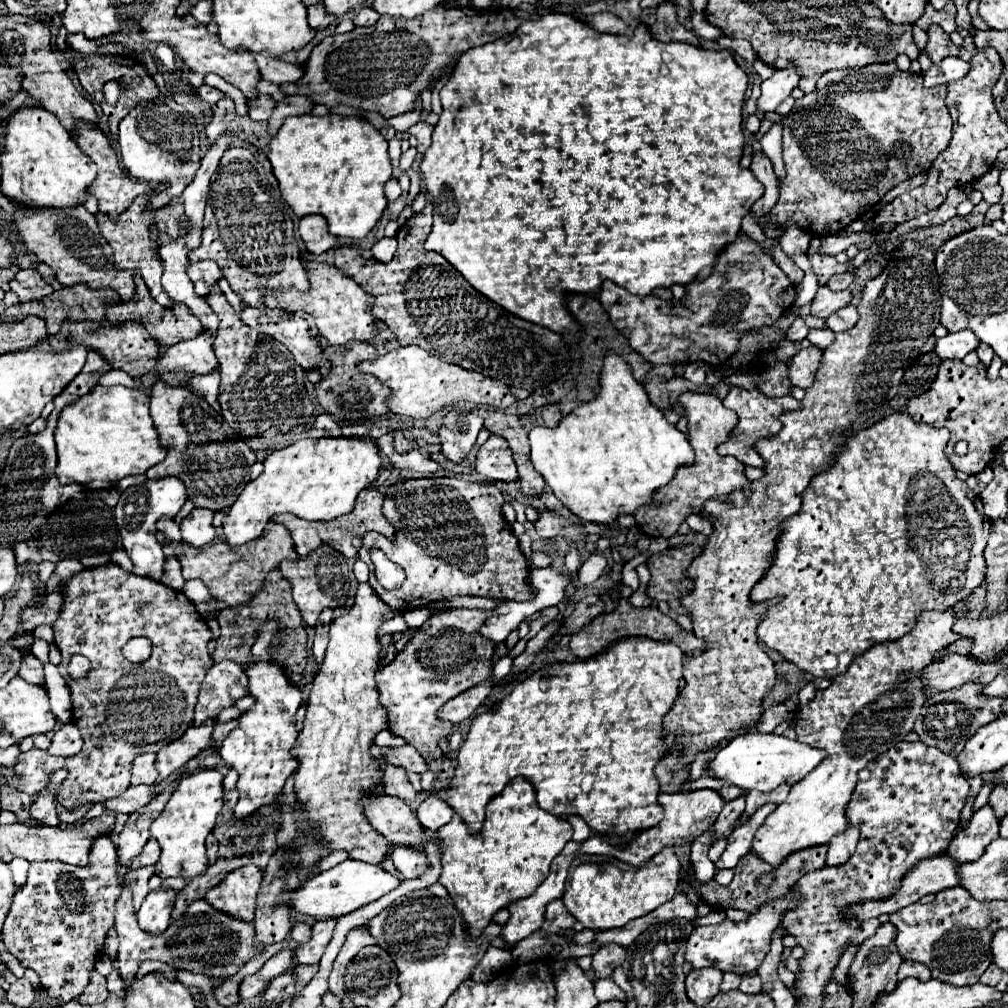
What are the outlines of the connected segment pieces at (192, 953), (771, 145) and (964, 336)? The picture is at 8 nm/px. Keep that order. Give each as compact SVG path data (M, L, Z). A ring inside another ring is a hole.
M121 886L121 898L115 904L115 930L119 934L119 958L117 970L123 978L125 986L131 986L141 962L145 960L159 960L177 970L199 972L209 978L229 978L233 976L245 962L249 962L255 954L263 950L263 946L255 946L255 926L253 922L243 922L231 918L223 912L217 912L205 900L197 900L189 906L187 914L171 924L163 934L151 936L137 926L137 914L131 904L129 886Z
M773 124L773 128L763 136L761 146L763 146L767 158L773 162L775 176L781 184L785 178L785 162L783 162L783 154L781 154L781 124Z
M961 330L955 334L947 334L945 338L939 338L935 352L941 360L953 360L953 358L963 360L969 352L977 350L979 344L981 342L975 338L971 330Z

